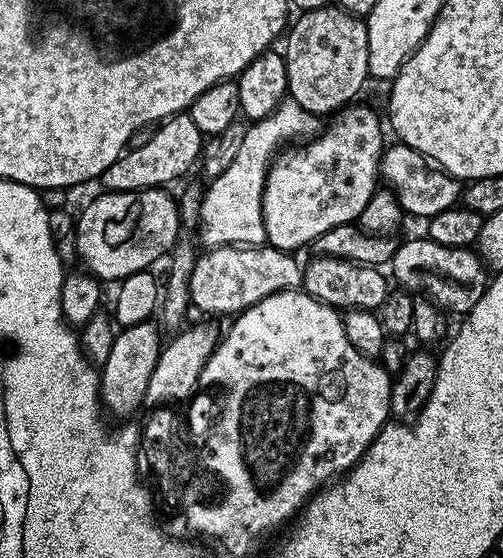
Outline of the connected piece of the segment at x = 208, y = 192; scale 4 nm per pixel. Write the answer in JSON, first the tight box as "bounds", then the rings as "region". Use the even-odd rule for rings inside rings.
{"bounds":[197,96,323,249],"region":[[[288,96],[282,98],[280,104],[267,117],[256,119],[248,125],[238,155],[231,160],[222,176],[212,179],[204,189],[197,233],[200,245],[208,249],[228,245],[262,245],[265,242],[262,190],[273,155],[278,147],[289,143],[287,141],[301,137],[308,140],[316,137],[322,128],[323,124],[318,115],[307,112]]]}

